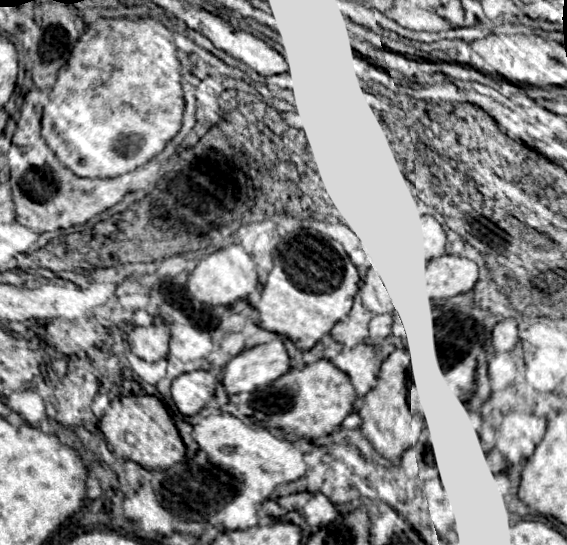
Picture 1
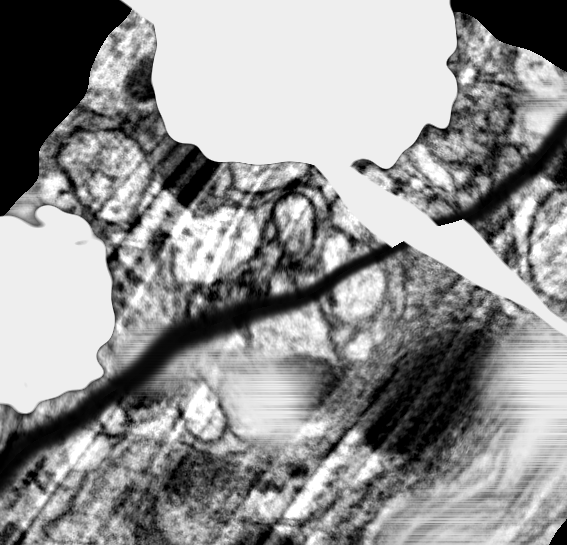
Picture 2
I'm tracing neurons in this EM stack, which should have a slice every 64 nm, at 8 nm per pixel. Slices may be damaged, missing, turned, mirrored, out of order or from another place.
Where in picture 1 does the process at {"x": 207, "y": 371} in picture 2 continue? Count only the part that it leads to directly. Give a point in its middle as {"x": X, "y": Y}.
{"x": 381, "y": 325}

